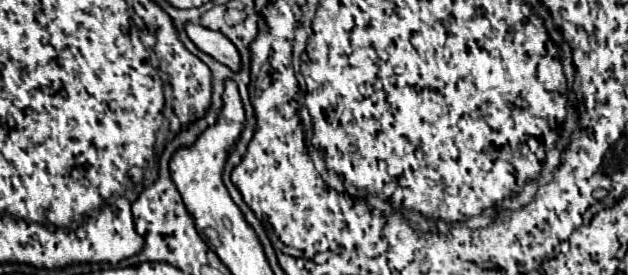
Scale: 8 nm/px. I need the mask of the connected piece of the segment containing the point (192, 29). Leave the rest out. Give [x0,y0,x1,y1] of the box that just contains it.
[184,23,240,71]

